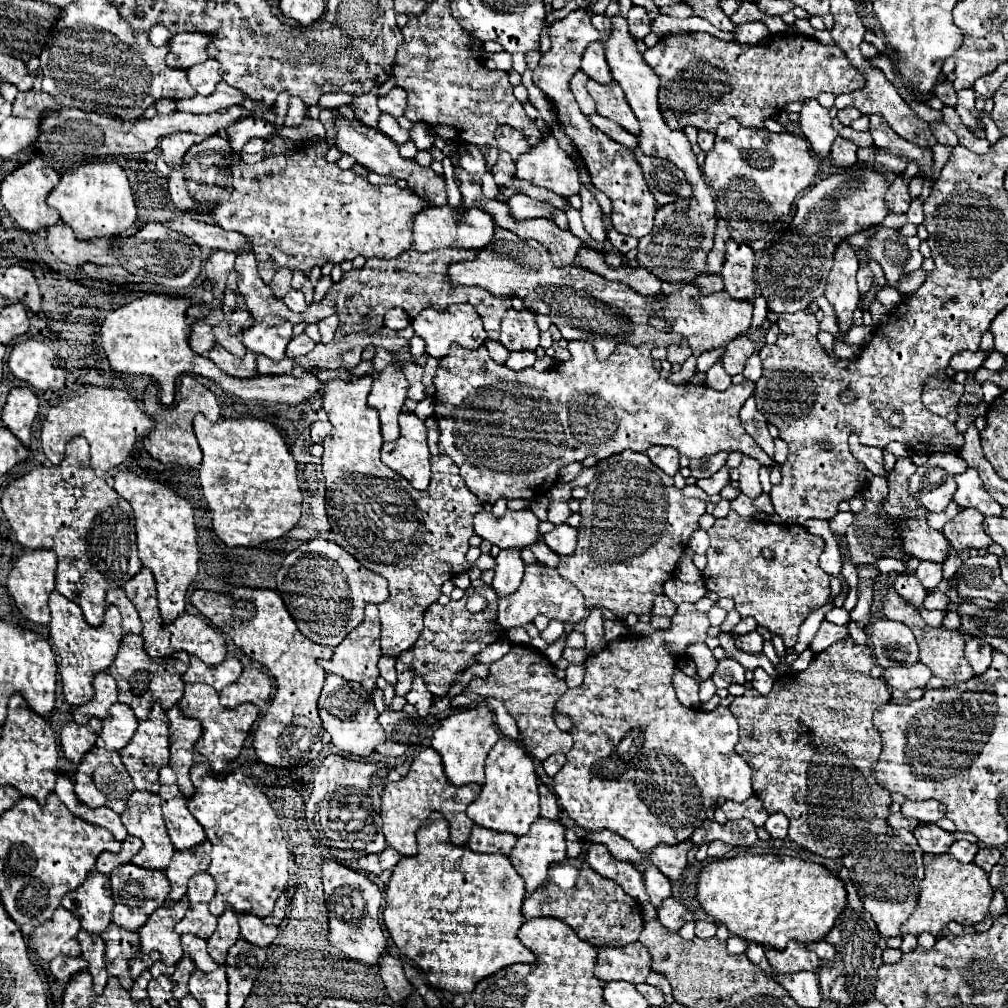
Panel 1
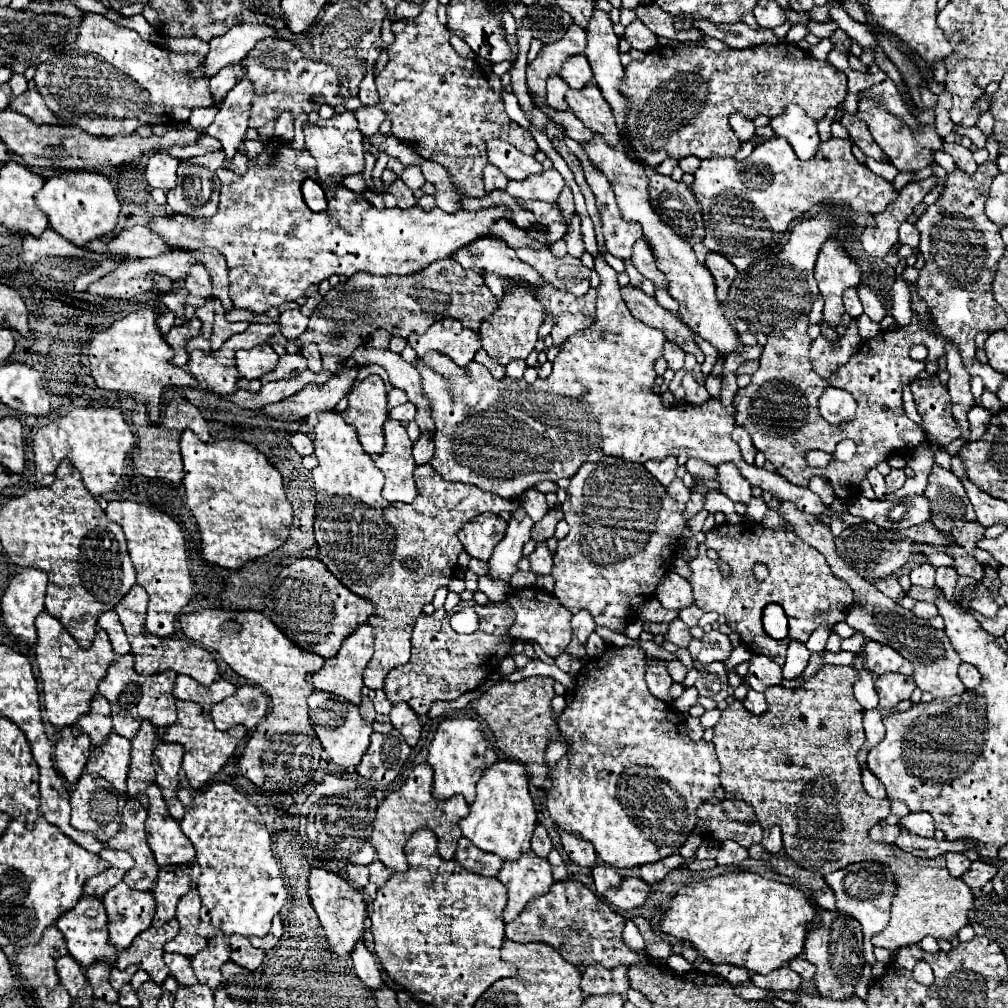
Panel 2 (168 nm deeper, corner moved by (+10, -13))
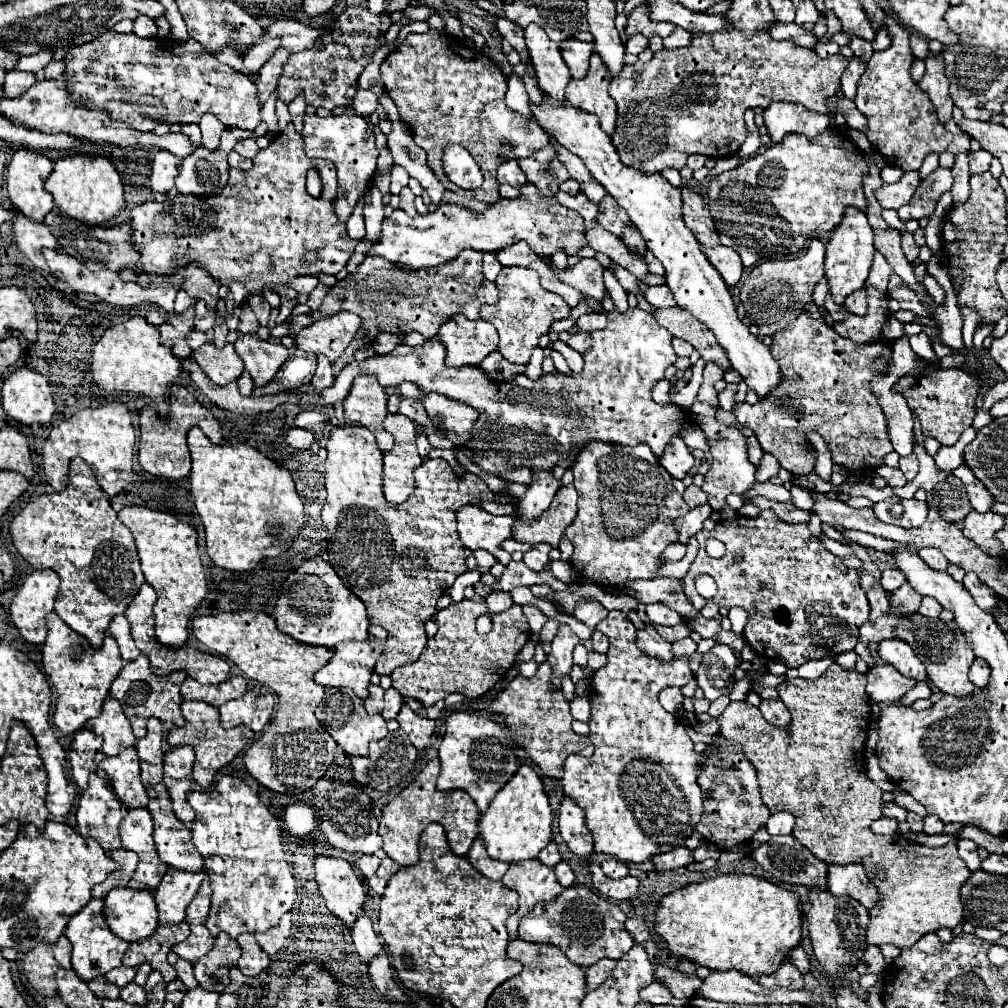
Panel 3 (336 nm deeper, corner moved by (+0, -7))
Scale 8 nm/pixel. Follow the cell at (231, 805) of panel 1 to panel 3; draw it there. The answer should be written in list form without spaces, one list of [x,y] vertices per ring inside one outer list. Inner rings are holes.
[[[222,776],[210,790],[190,792],[188,802],[196,810],[196,818],[190,824],[192,840],[198,852],[204,856],[204,870],[210,876],[210,912],[218,918],[218,928],[226,932],[218,934],[214,940],[214,948],[194,964],[194,976],[202,988],[222,992],[224,986],[230,982],[230,966],[234,966],[240,958],[240,946],[234,938],[242,932],[264,932],[268,928],[278,926],[280,918],[290,912],[294,902],[298,900],[298,888],[294,886],[294,878],[298,878],[298,884],[304,884],[306,898],[312,898],[312,892],[318,892],[314,880],[314,840],[298,838],[286,828],[282,828],[282,822],[270,814],[270,810],[260,802],[260,798],[242,780],[234,776]]]

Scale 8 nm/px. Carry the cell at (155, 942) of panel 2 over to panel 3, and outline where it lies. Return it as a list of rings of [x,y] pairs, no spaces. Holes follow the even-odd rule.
[[[186,922],[174,924],[174,926],[158,926],[156,932],[146,938],[144,942],[134,942],[124,954],[122,964],[124,966],[140,966],[148,962],[154,970],[158,970],[164,976],[164,982],[172,982],[176,978],[174,968],[168,964],[166,954],[170,952],[172,944],[186,940],[190,934],[190,928]]]

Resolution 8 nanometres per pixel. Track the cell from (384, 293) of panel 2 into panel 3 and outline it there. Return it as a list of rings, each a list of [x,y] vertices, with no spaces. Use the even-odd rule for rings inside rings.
[[[462,250],[462,254],[458,254],[456,260],[442,264],[438,268],[422,268],[422,270],[414,270],[414,268],[408,268],[402,264],[392,264],[388,260],[382,260],[380,256],[366,256],[366,260],[356,268],[356,272],[348,274],[338,284],[348,284],[348,288],[334,288],[332,290],[336,294],[334,296],[336,312],[348,310],[348,312],[358,314],[362,318],[362,330],[358,332],[358,342],[346,350],[346,356],[342,356],[334,362],[336,374],[348,362],[352,362],[352,354],[354,354],[356,346],[362,346],[366,340],[368,342],[376,340],[376,336],[380,332],[390,332],[390,334],[398,334],[398,336],[404,336],[408,332],[420,332],[424,338],[434,338],[440,324],[444,320],[448,320],[450,316],[464,314],[470,320],[480,320],[480,306],[492,304],[498,300],[498,288],[494,282],[486,280],[486,276],[482,272],[482,252],[478,252],[478,250]]]

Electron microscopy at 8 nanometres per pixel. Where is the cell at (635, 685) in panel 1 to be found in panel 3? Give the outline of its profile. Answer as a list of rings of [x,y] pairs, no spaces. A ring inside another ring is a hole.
[[[616,610],[608,612],[608,616],[600,622],[598,630],[608,636],[610,648],[606,652],[608,662],[606,662],[604,668],[600,668],[600,670],[594,672],[594,676],[592,676],[592,690],[588,694],[590,708],[592,708],[592,716],[590,716],[590,722],[588,722],[588,726],[590,726],[588,738],[594,744],[594,754],[590,758],[580,756],[580,754],[570,754],[570,758],[566,758],[566,762],[564,762],[564,776],[562,776],[562,788],[564,788],[564,796],[570,798],[572,802],[576,802],[584,810],[584,814],[586,814],[586,826],[588,826],[588,830],[594,836],[594,850],[602,852],[602,854],[608,854],[612,858],[618,858],[622,862],[634,862],[634,864],[638,864],[638,862],[646,862],[650,856],[656,856],[656,854],[662,854],[662,852],[670,852],[670,850],[674,850],[678,846],[684,846],[684,840],[694,832],[694,828],[696,828],[696,824],[698,824],[698,820],[702,816],[702,790],[698,786],[698,776],[702,772],[702,762],[708,760],[716,752],[718,746],[708,744],[704,752],[696,752],[694,750],[694,742],[688,736],[688,724],[682,722],[680,718],[676,718],[674,714],[666,712],[660,706],[660,702],[658,702],[658,694],[660,694],[662,688],[666,688],[666,686],[684,686],[694,678],[694,673],[690,670],[687,657],[683,656],[673,662],[664,664],[658,659],[644,656],[644,652],[636,646],[636,628],[634,628],[634,624],[628,620],[626,614],[616,612]]]

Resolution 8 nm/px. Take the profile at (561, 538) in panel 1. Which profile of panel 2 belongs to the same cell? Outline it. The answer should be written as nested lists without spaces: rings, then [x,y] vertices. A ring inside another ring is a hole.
[[[538,542],[536,550],[528,556],[528,560],[530,560],[530,570],[534,574],[550,574],[552,556],[550,556],[550,550],[548,550],[546,542]]]

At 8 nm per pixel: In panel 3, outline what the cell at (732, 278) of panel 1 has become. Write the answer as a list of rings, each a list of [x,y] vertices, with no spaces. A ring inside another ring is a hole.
[[[714,246],[714,248],[702,248],[702,252],[706,254],[706,258],[714,264],[714,268],[720,272],[720,276],[724,278],[724,282],[728,286],[734,286],[738,284],[738,280],[742,278],[742,272],[744,272],[744,266],[742,266],[742,260],[740,256],[728,248],[728,246]]]

